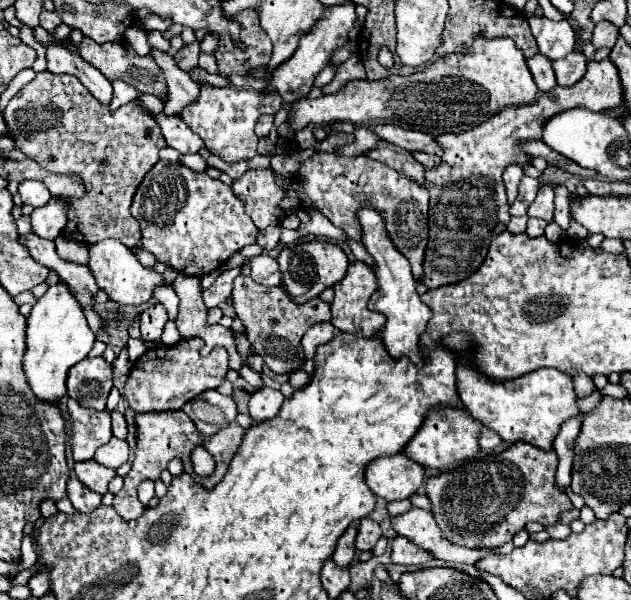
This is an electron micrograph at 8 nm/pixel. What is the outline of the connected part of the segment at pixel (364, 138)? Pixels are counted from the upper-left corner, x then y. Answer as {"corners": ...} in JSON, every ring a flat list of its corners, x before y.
{"corners":[[356,127,354,137,356,137,356,141,348,147,342,147,338,151,340,155,364,155,366,151,376,147,376,143,380,143,380,139,376,139,376,135,372,135,372,131,368,131,366,127]]}

